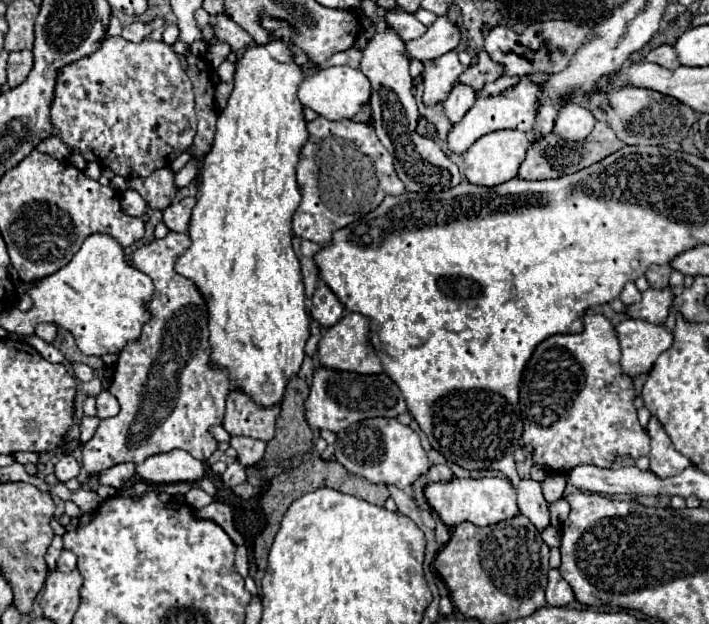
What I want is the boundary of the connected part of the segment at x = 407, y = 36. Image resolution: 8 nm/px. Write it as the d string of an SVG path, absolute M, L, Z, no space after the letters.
M386 13L384 21L390 29L394 29L402 41L410 41L410 39L418 39L426 33L426 25L422 25L414 15L410 13Z

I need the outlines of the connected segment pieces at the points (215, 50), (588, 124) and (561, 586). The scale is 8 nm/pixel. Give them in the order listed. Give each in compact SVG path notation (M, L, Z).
M212 41L208 43L208 53L206 53L206 59L212 63L212 67L218 67L230 53L230 47L226 43L220 43L220 41Z
M566 103L558 111L558 117L554 121L554 131L568 141L582 141L590 135L594 123L596 119L586 107L580 107L576 103Z
M550 569L550 573L548 573L546 601L548 601L548 605L556 605L556 607L564 607L564 605L570 605L574 601L574 591L562 579L558 569Z

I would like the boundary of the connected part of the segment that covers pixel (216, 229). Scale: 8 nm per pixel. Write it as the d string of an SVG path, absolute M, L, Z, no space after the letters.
M262 17L260 25L270 33L270 39L264 45L250 47L236 63L234 89L218 115L214 145L204 157L200 171L202 183L188 231L192 245L176 261L176 271L192 279L206 299L210 313L210 361L226 367L230 381L250 393L256 403L274 405L282 401L288 379L300 371L304 345L310 337L300 261L292 249L292 215L302 201L296 183L296 165L300 149L308 141L308 131L302 113L304 105L296 97L304 73L290 49L296 29L284 19L272 17Z

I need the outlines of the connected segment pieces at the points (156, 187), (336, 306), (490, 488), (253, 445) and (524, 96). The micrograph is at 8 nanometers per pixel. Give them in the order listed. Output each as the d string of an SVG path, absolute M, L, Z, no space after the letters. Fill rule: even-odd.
M170 167L156 169L148 177L132 177L130 189L138 191L154 209L166 209L178 191L174 185L174 171L170 171Z
M320 283L320 287L316 289L316 293L312 297L310 313L322 327L332 327L344 315L344 305L330 291L328 285Z
M454 477L448 483L428 485L426 499L448 527L454 527L464 521L470 521L474 525L494 525L494 523L512 519L520 513L516 505L516 489L508 479L502 479L502 477L484 477L484 479Z
M244 436L231 437L230 445L236 449L238 461L240 461L244 467L256 465L256 463L262 459L264 449L266 449L266 443L264 443L264 441L258 441L258 439Z
M530 75L520 77L518 83L508 87L506 91L498 95L478 95L474 105L466 111L466 115L454 123L448 131L448 151L450 153L466 153L468 147L480 139L486 133L498 131L498 129L518 129L524 133L532 133L536 125L536 115L538 115L538 105L540 105L540 95L542 95L542 85L534 83Z

